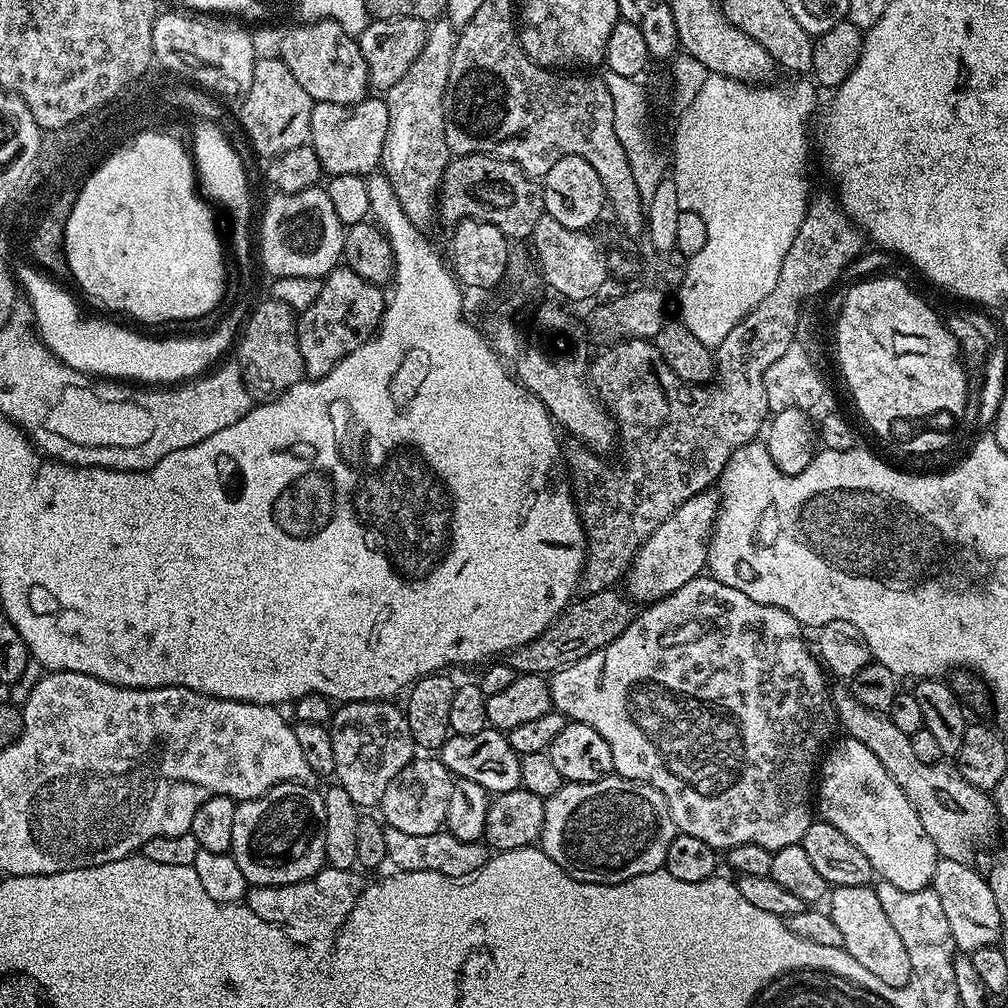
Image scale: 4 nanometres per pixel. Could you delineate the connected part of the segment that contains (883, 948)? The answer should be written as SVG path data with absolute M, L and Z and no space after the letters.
M863 884L862 886L842 886L832 888L830 892L830 915L834 926L842 934L844 951L859 962L865 970L870 970L890 986L899 988L909 987L913 983L910 957L906 955L906 946L902 946L902 938L894 930L886 910L882 910L882 902L878 902L878 894L875 887Z

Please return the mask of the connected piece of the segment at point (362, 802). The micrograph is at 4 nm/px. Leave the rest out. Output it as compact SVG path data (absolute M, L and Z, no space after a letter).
M349 700L332 713L328 733L334 742L334 773L339 787L354 798L364 810L377 807L386 794L386 786L417 755L418 749L410 734L410 722L403 707L386 700Z

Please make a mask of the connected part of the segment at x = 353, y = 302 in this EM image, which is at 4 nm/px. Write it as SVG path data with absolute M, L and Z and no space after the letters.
M337 266L323 277L318 298L314 298L307 310L299 313L296 322L298 350L302 350L305 377L317 380L330 374L330 370L334 370L342 358L376 335L380 319L384 316L384 291L381 285L371 284L346 266Z

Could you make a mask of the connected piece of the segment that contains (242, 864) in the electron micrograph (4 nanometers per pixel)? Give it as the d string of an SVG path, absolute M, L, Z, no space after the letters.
M279 784L253 800L239 801L234 810L230 855L249 885L278 886L298 883L325 867L324 798L306 784Z

